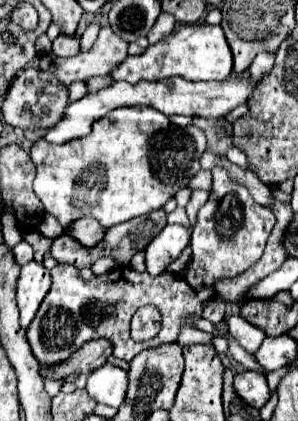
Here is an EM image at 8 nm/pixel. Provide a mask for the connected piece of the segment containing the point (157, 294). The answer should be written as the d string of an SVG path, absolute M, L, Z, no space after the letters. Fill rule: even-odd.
M215 167L213 169L213 189L211 189L209 201L199 209L197 223L195 223L193 235L191 235L193 261L181 273L167 273L165 271L157 277L151 277L149 273L135 273L131 267L119 265L113 271L109 271L101 277L95 277L91 273L91 269L77 271L71 265L55 265L51 269L53 285L47 293L47 297L43 299L43 303L39 305L39 313L35 313L35 321L31 321L31 325L27 327L27 341L31 345L35 359L39 361L39 365L43 369L49 369L51 365L59 365L59 363L67 361L71 357L71 353L75 353L75 349L79 349L85 341L97 339L97 337L109 339L113 343L113 355L117 359L125 359L125 361L131 361L135 355L139 355L145 349L159 347L163 343L173 343L179 335L179 329L183 327L181 319L191 317L191 315L201 317L203 305L215 297L213 281L217 281L219 277L235 277L235 275L243 273L247 267L251 267L255 261L259 261L273 225L275 225L273 211L257 205L243 185L235 183L223 167ZM145 305L155 305L159 309L161 331L151 341L135 343L129 335L131 317L139 307L145 307Z

